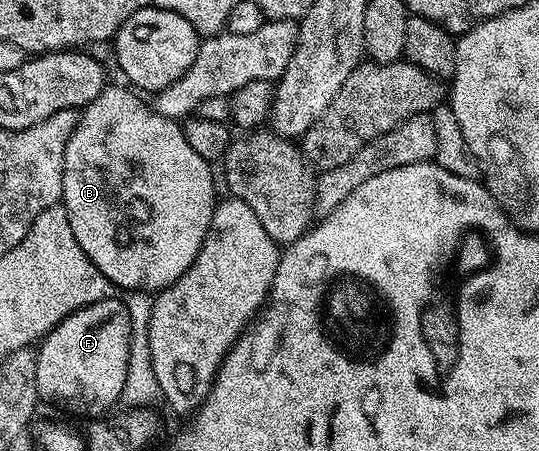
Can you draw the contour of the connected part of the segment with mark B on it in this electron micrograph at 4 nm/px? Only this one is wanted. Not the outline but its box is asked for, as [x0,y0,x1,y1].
[61,83,217,295]

